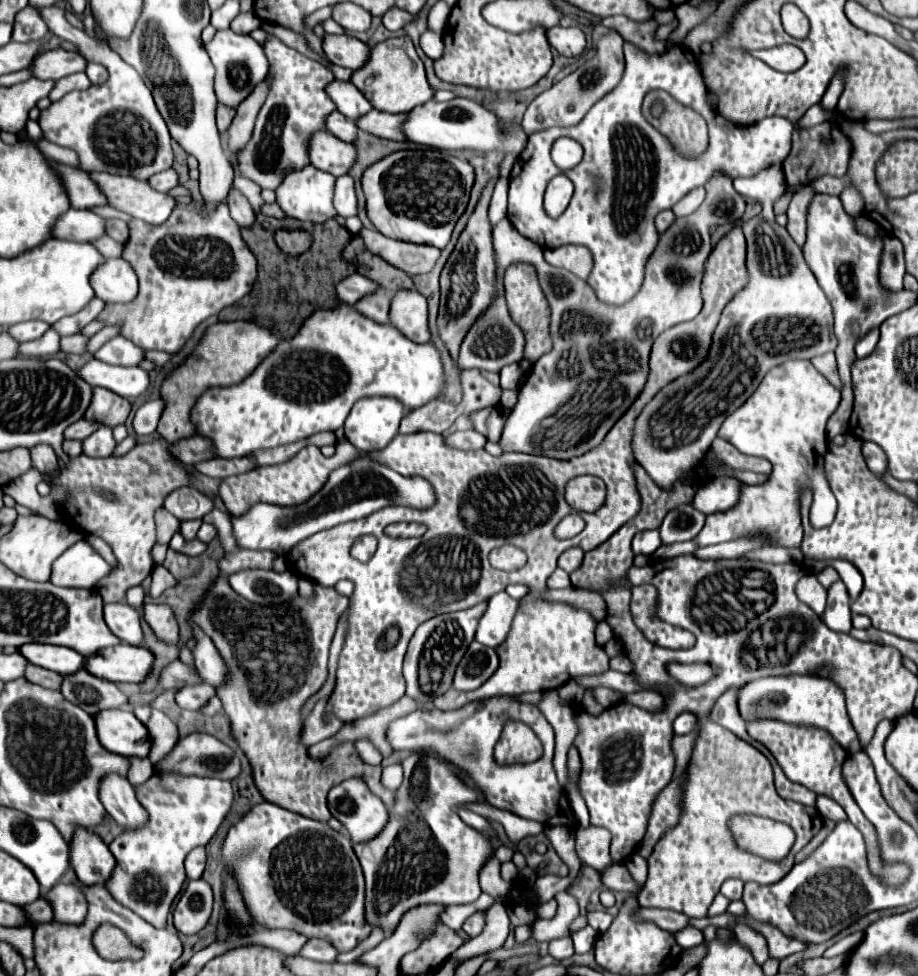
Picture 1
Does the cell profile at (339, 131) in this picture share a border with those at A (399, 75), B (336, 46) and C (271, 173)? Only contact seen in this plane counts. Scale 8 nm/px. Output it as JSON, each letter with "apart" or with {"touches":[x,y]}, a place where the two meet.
{"A":"apart","B":"apart","C":{"touches":[327,117]}}

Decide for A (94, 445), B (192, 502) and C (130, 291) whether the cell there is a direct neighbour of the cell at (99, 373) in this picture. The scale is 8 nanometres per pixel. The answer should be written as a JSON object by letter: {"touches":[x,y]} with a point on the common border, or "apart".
{"A":"apart","B":"apart","C":"apart"}

